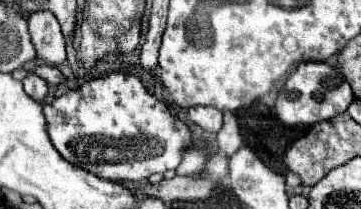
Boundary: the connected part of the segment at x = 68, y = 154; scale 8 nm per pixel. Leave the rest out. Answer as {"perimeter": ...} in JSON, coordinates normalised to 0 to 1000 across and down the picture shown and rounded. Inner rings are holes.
{"perimeter":[[[341,344],[241,383],[213,431],[191,431],[141,498],[125,498],[119,545],[130,574],[130,641],[152,718],[186,775],[307,871],[396,871],[429,823],[485,813],[501,775],[507,718],[524,699],[524,679],[535,679],[535,641],[518,593],[474,555],[457,488],[413,450],[380,364]]]}

